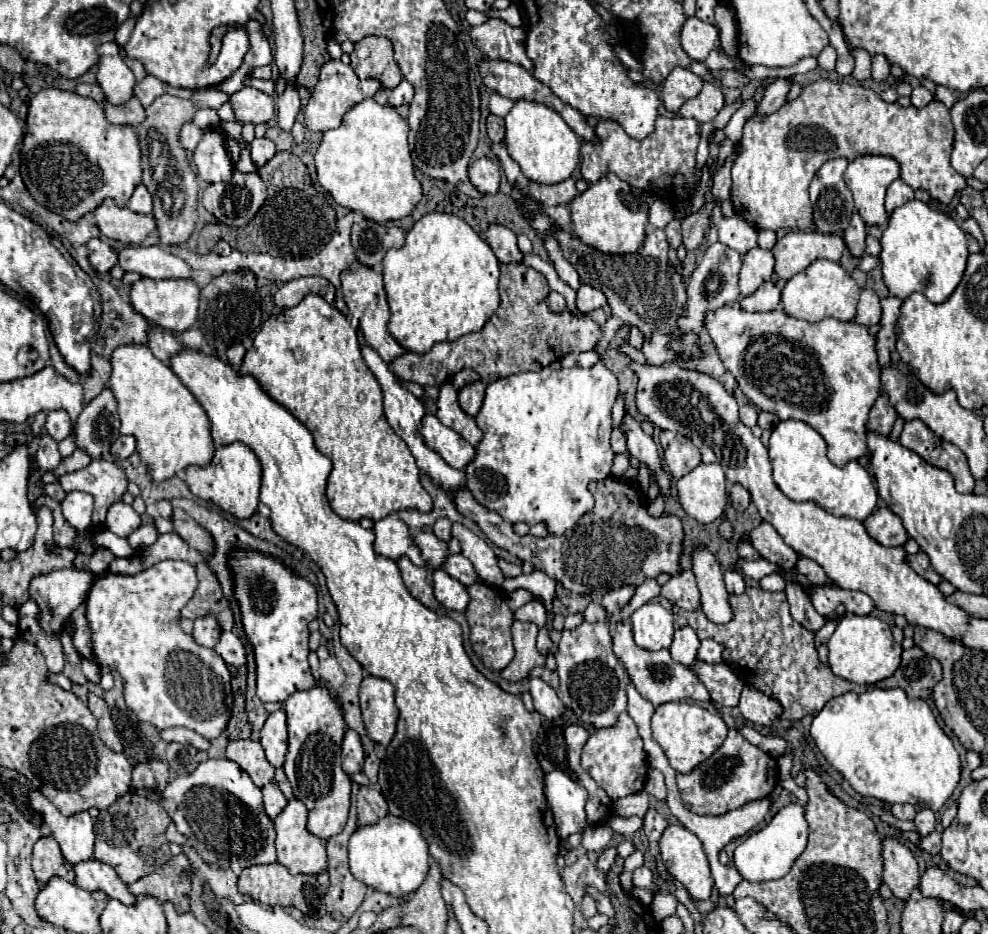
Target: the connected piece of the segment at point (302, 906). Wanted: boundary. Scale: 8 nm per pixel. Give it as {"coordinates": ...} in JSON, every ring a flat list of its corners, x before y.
{"coordinates":[[278,862,276,864,266,864,266,866,244,868,240,878,238,878,238,890,240,890,240,894,250,896,252,900,268,904,268,906,294,906,310,918,322,918,326,914,324,896,322,896,322,890,320,890,320,884,318,884,316,876,290,874,288,868,284,868]]}

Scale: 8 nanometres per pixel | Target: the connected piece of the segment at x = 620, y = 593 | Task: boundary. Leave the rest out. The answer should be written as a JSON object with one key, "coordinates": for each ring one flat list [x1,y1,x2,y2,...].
{"coordinates":[[622,586,622,588,618,588,618,590,610,590,610,592,606,592,604,598,602,598,602,606,606,608,608,614,612,614,612,612,620,610,624,604,628,604,628,600,630,600,632,594,634,594,634,590,636,590,634,586]]}

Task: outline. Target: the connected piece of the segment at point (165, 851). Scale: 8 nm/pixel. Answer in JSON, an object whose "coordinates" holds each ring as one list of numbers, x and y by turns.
{"coordinates":[[128,792,108,810,102,810,96,818,94,858,98,862,110,864,124,884,134,884,136,880,162,868,172,858,170,844,166,840,166,828,170,822,172,820,168,812,158,802,150,802,144,796]]}

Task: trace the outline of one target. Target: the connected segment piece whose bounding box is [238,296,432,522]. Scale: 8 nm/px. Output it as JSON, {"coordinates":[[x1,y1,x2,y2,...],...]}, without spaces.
{"coordinates":[[306,296,298,306,270,316,238,372,254,376,312,432,316,448,332,460,326,498,340,518,382,520,406,508,432,508,432,498,420,484,420,468,384,416,384,394,360,356,356,330,322,296]]}

